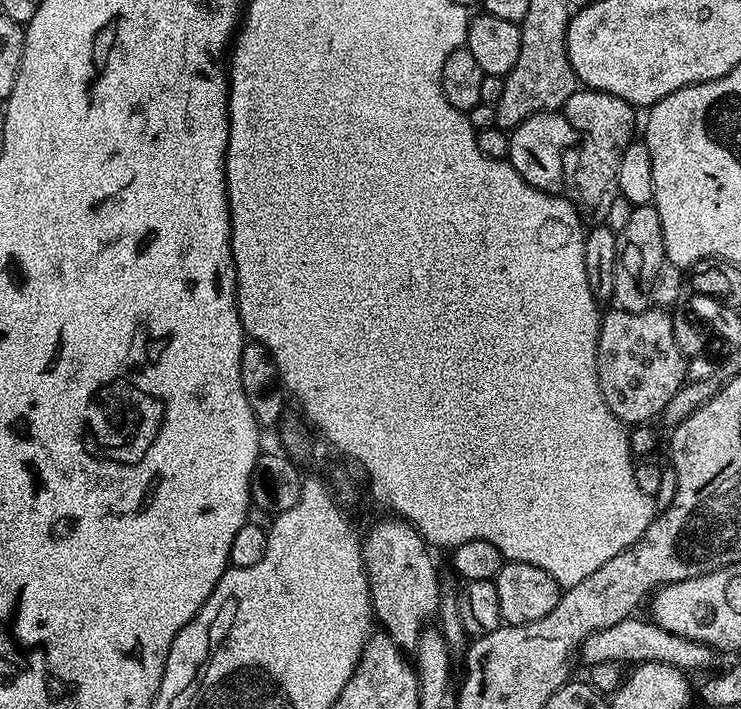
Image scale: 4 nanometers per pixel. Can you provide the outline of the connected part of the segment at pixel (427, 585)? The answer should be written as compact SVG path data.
M388 518L392 520L380 520L372 529L362 544L364 557L364 573L368 576L368 589L372 595L372 611L377 625L380 624L383 631L399 648L405 650L415 649L419 634L424 628L429 627L428 620L437 615L440 610L440 578L436 574L436 564L432 561L433 549L425 544L424 539L418 534L418 530L406 520Z

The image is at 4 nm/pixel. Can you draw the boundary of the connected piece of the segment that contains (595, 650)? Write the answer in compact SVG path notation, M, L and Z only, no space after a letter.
M636 619L614 622L614 626L606 626L606 630L598 630L587 636L580 645L579 659L584 659L588 664L628 664L627 666L658 662L681 668L686 674L700 672L703 668L711 666L714 652L708 645L690 638L682 638L678 634L670 634L651 619Z

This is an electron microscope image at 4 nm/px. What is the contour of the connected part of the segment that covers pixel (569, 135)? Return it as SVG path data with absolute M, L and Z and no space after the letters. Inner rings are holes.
M563 111L539 112L518 127L511 129L510 150L508 151L508 163L530 186L534 186L543 192L560 194L565 191L564 179L569 179L569 164L564 155L575 149L578 144L577 132L567 121Z

